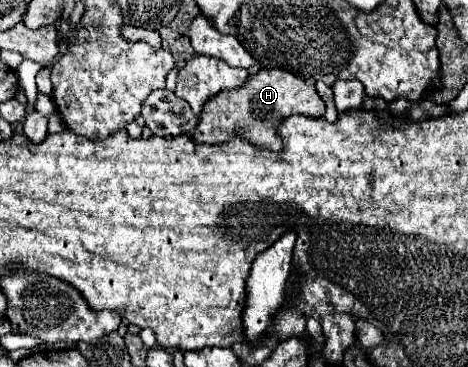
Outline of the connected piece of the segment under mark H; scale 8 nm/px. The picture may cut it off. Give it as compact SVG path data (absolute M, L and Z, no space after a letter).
M262 69L256 75L248 77L248 81L242 87L222 91L210 97L202 109L200 123L192 137L200 143L222 143L230 139L234 133L244 133L244 137L248 137L254 145L278 151L282 149L278 125L282 119L290 115L322 117L324 101L320 99L320 95L312 85L308 85L294 73L284 69Z

